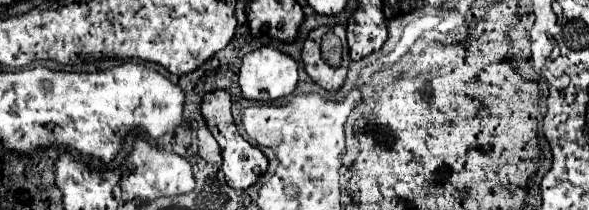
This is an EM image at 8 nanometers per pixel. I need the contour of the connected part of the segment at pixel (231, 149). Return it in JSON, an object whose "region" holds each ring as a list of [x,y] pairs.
{"region":[[[216,90],[212,94],[206,94],[204,96],[204,102],[202,102],[202,114],[206,118],[206,124],[212,132],[212,136],[216,138],[216,142],[220,144],[222,148],[222,158],[224,158],[224,164],[222,164],[222,170],[224,170],[224,176],[226,176],[226,184],[230,188],[236,188],[236,190],[246,190],[248,186],[256,184],[258,178],[262,174],[266,174],[266,168],[268,168],[268,158],[258,152],[250,142],[246,142],[240,134],[238,134],[238,128],[234,124],[234,118],[232,118],[232,112],[230,112],[230,94],[226,90]]]}

